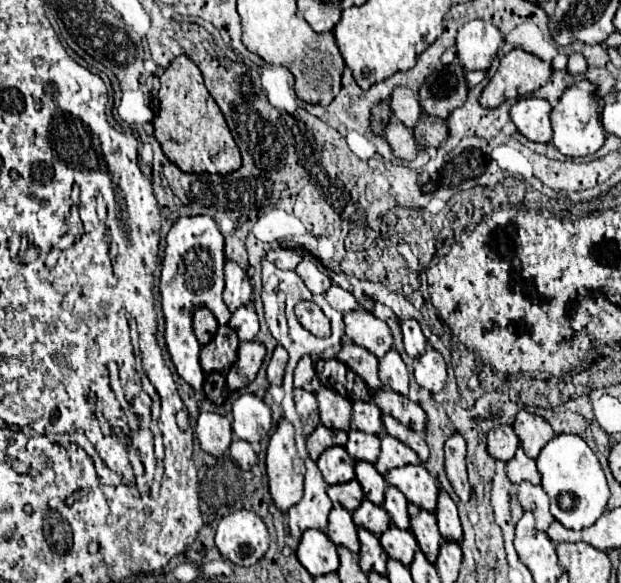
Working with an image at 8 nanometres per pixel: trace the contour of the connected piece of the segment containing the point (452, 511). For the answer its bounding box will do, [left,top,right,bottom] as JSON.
[436,491,462,543]

